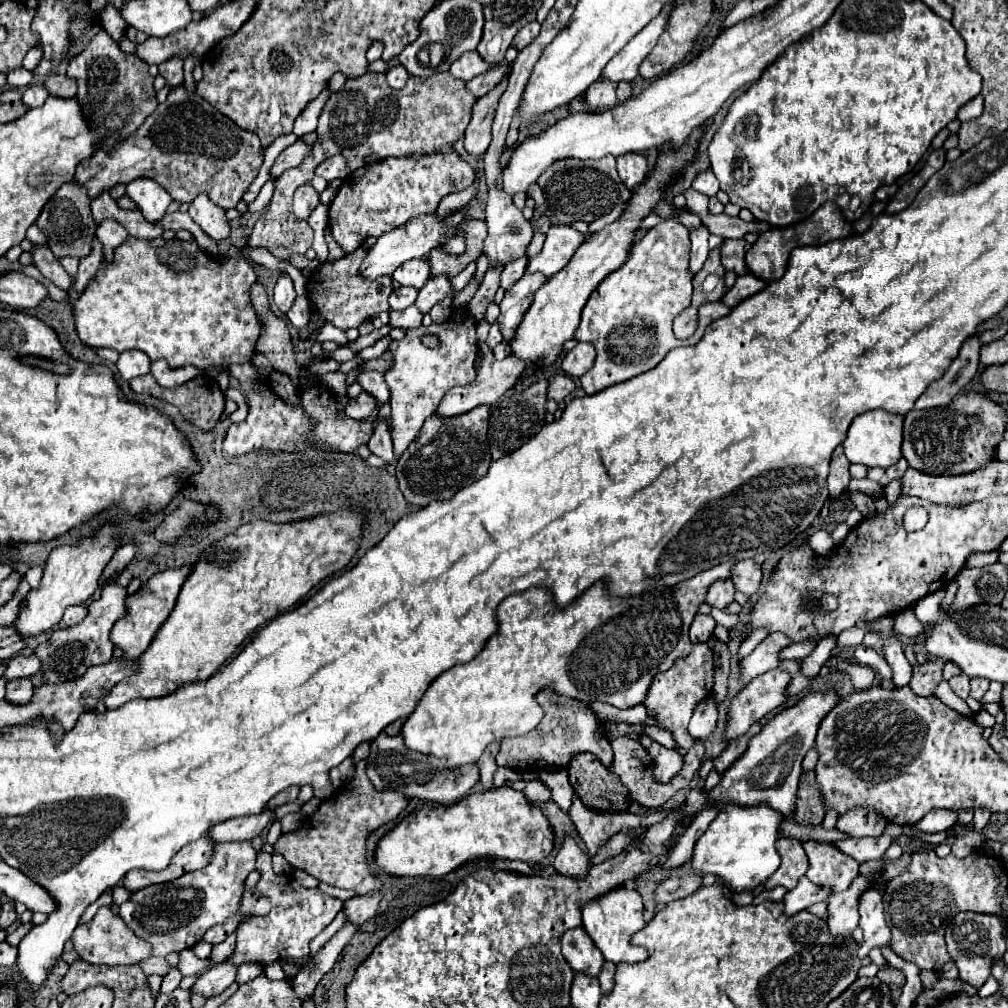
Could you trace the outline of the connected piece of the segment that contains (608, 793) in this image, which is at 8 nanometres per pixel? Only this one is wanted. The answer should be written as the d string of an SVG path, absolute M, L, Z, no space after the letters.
M579 752L565 766L575 794L595 810L619 812L629 804L625 786L593 754Z

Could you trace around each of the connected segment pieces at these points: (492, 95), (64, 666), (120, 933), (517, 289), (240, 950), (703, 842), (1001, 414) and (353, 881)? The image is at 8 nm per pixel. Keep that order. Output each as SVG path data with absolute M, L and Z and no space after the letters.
M509 74L503 76L503 80L485 96L477 98L473 104L473 112L471 112L471 122L465 130L463 136L463 144L465 150L473 156L485 154L485 150L489 148L491 142L491 126L493 126L493 118L495 118L495 110L497 110L497 102L501 98L501 94L505 92Z
M107 584L101 590L101 598L89 604L89 614L85 616L83 622L63 630L55 630L47 642L35 648L35 656L41 662L45 686L47 684L57 686L57 684L81 678L91 664L105 664L111 660L113 644L109 642L109 630L125 614L125 596L127 596L125 588L117 584Z
M103 906L99 908L99 912L95 914L95 918L87 924L81 924L75 928L73 932L73 946L75 952L91 964L109 964L109 966L117 966L117 964L135 964L149 954L149 946L145 946L145 942L141 942L141 938L137 938L119 918L119 914L111 908L111 906Z
M525 272L521 276L521 280L515 282L515 286L511 286L507 292L505 292L505 298L503 302L499 304L501 306L501 314L499 314L499 326L501 326L501 332L503 332L503 342L511 342L527 306L533 302L533 294L545 284L545 276L541 272Z
M261 852L261 854L257 856L257 866L255 866L255 870L259 870L259 874L261 874L261 878L259 878L259 882L257 882L257 890L259 890L265 898L271 900L271 912L269 912L267 916L263 916L263 918L251 918L251 920L247 920L245 924L241 924L241 926L237 928L237 948L235 948L235 952L233 952L225 962L235 964L235 966L241 966L241 964L245 964L245 962L257 962L257 964L261 964L261 966L269 966L269 964L273 964L273 962L277 962L277 960L303 958L303 956L307 956L307 954L309 954L309 942L311 942L327 924L331 924L331 920L333 920L333 918L337 916L337 912L341 910L343 902L337 900L337 898L331 898L331 896L321 894L317 888L307 890L307 888L299 886L289 874L281 874L281 876L275 874L273 868L271 868L271 854Z
M733 804L723 806L721 814L711 822L707 832L695 842L691 868L695 874L713 874L721 878L721 884L729 892L751 892L755 886L763 884L777 868L779 854L775 850L777 826L783 816L773 812L773 808L761 804L751 808L739 808Z
M979 392L955 396L947 406L933 410L911 410L903 424L903 458L911 468L925 474L965 474L993 460L993 450L1005 432L1007 414L991 398Z
M357 766L355 780L349 788L339 790L333 800L321 802L315 816L307 818L305 824L289 834L281 834L273 844L275 852L285 856L285 860L299 870L315 876L319 882L327 882L335 888L353 890L357 896L363 896L371 890L379 890L381 882L373 876L365 860L365 838L369 832L395 820L407 806L407 798L397 792L377 792L367 780L365 772Z

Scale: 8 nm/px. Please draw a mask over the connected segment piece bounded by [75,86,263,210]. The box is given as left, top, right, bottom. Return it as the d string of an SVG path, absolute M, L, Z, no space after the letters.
M179 86L137 128L137 134L125 138L117 150L109 154L97 150L93 158L79 162L75 178L87 188L89 198L95 198L117 182L127 184L141 176L159 182L177 202L191 202L197 194L205 192L217 206L227 210L235 208L249 190L261 164L263 148L255 134L229 122L229 118L213 110L203 98L197 98L197 94L187 96L183 86Z

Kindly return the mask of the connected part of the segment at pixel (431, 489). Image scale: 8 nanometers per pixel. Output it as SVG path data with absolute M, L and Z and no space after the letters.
M477 406L477 410L469 410L457 418L431 416L425 420L419 436L399 456L395 468L399 488L409 504L423 508L433 500L451 500L461 488L469 486L487 472L491 464L487 420L489 406Z

